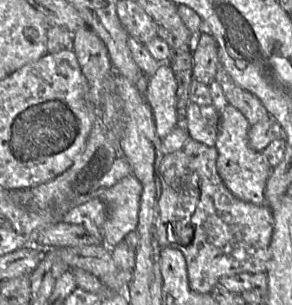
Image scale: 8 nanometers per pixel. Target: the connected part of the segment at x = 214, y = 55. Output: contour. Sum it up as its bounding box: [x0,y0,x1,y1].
[190,32,220,85]

